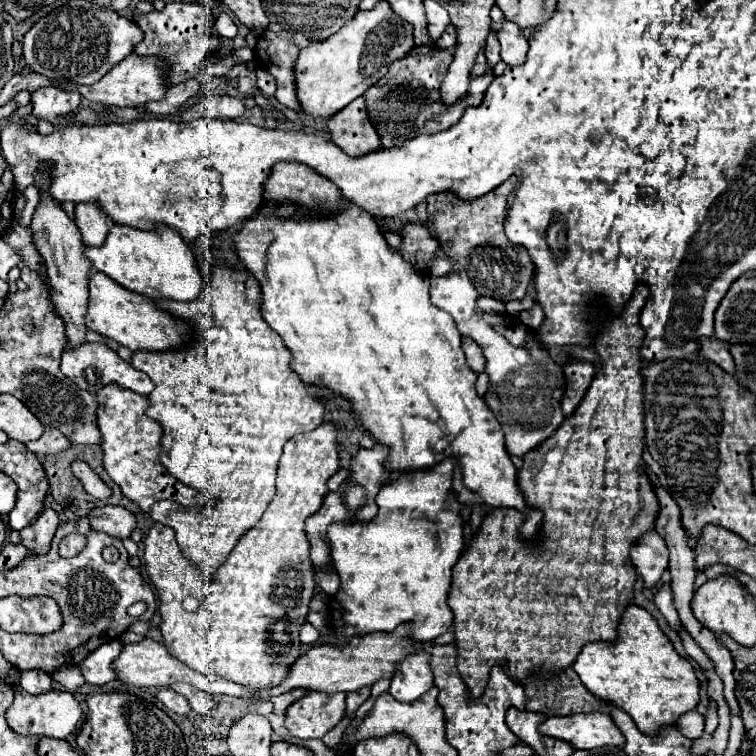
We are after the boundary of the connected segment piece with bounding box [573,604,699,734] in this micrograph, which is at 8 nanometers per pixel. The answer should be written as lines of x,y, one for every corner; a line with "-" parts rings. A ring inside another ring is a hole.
637,604
625,608
613,642
589,642
581,648
573,670
593,696
623,708
645,734
675,724
683,712
693,710
699,702
699,680
693,666
675,652
657,620

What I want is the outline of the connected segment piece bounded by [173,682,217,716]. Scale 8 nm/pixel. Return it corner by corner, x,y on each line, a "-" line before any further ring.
179,682
179,684
173,684
173,688
175,688
179,694
183,694
183,696
189,700
191,708
193,708
195,712
199,712
201,716
207,716
207,714
215,712
217,702
215,702
207,692
199,690
199,688
193,688
193,686
189,686
189,684
181,684
181,682

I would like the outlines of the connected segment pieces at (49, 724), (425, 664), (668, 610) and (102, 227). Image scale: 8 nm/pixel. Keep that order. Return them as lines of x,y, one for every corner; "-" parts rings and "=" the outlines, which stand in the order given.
15,688
15,700
7,710
7,724
21,736
51,736
51,738
67,738
81,720
83,710
71,692
49,690
41,696
29,696
23,688
=
417,652
397,664
397,672
391,680
389,692
400,702
410,703
433,688
433,672
429,668
429,656
=
665,584
665,586
661,586
661,590
655,594
655,606
661,610
661,614
665,616
665,620
673,626
673,630
677,630
677,628
681,628
681,620
679,620
679,616
677,616
677,610
675,610
675,606
673,606
673,596
671,596
671,588
=
87,202
75,206
75,224
87,246
101,246
113,228
113,220
109,220
95,204

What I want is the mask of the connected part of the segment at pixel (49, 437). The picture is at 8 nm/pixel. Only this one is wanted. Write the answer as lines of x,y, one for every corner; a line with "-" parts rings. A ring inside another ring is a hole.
47,426
45,432
43,432
43,436
39,440
35,440
35,442
29,442
27,446
33,450
33,454
47,456
47,454
59,454
59,452
63,452
65,448
71,446
71,442
61,432
57,432
57,428
49,428

